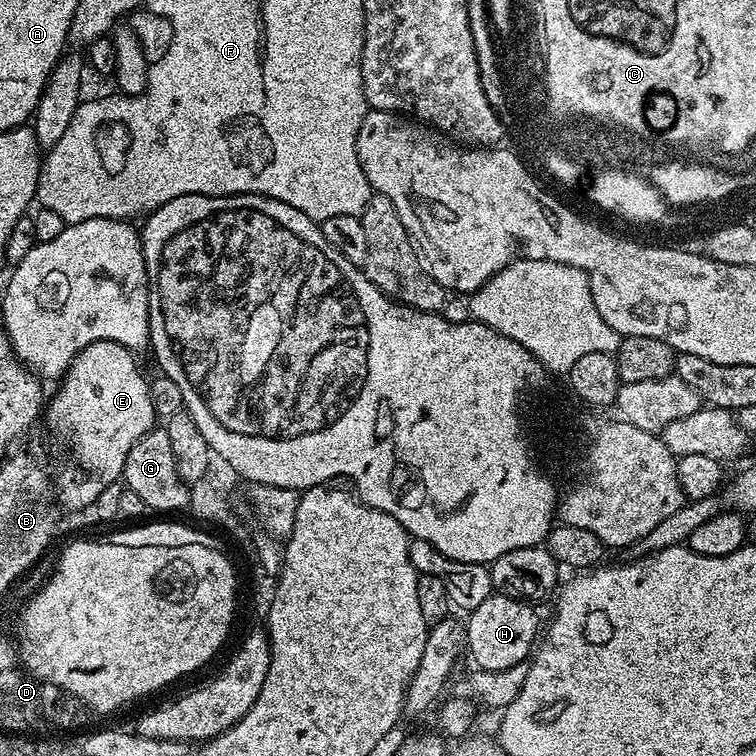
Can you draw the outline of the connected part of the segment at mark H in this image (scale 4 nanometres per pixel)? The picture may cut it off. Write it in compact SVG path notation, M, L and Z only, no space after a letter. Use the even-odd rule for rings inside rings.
M493 594L467 613L466 652L472 655L479 671L510 670L510 666L518 666L518 662L528 660L533 655L538 632L536 636L536 612L528 604L531 603L515 596Z

